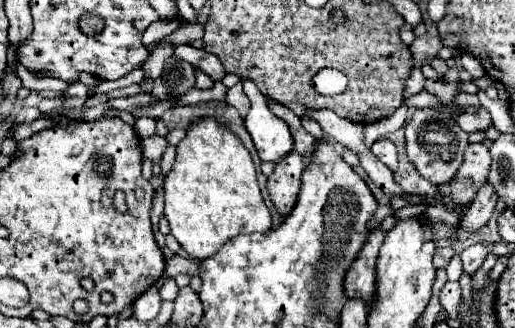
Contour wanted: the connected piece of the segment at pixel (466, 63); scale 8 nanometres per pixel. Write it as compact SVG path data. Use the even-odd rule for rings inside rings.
M461 52L461 54L459 54L459 58L461 58L463 68L465 68L473 78L481 78L481 76L485 74L485 70L483 70L481 62L479 62L473 54L469 54L469 52Z

